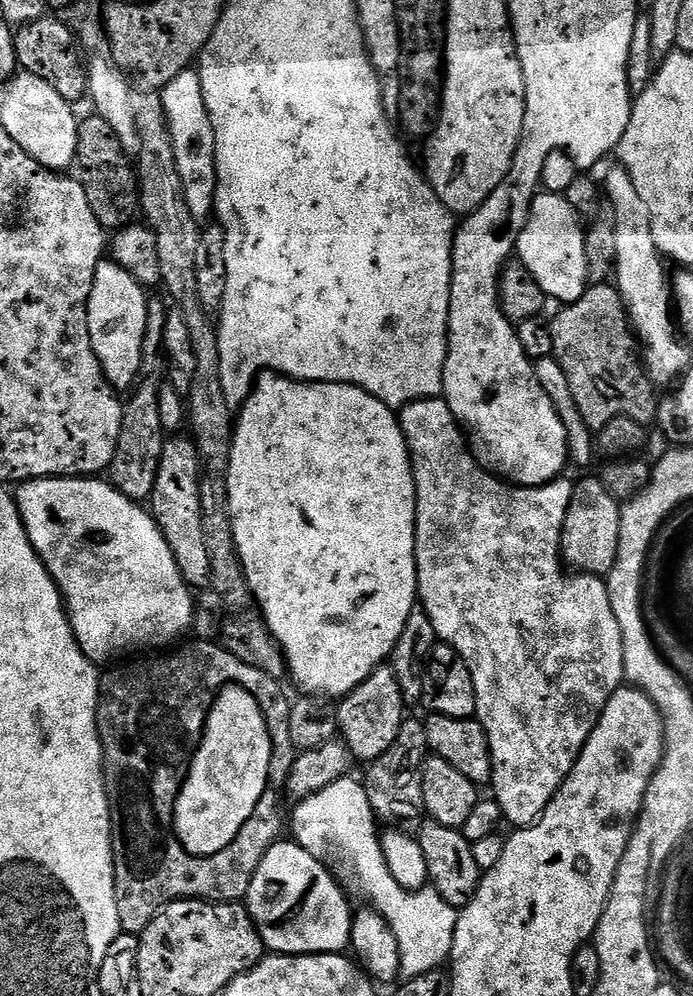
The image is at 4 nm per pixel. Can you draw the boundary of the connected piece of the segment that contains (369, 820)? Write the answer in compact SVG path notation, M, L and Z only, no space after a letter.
M346 775L338 782L326 786L326 790L318 790L310 798L299 801L293 807L296 809L293 810L292 816L290 812L290 836L292 832L291 839L312 856L323 857L324 847L328 847L330 851L336 852L338 859L344 860L345 866L356 875L361 894L372 903L369 905L380 913L380 917L390 926L390 930L394 930L394 938L398 938L401 977L404 980L413 980L427 972L437 971L443 965L440 963L443 960L445 963L451 957L458 912L431 886L422 887L416 892L408 892L402 886L398 886L398 882L394 882L386 866L386 858L382 854L380 836L378 831L376 832L378 827L376 813L370 806L363 783L359 779L352 779L351 775Z

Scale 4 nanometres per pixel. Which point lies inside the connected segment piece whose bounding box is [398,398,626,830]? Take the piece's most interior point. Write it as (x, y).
(546, 653)

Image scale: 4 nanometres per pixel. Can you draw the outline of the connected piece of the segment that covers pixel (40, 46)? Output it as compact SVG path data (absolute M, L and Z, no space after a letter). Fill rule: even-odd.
M45 14L40 20L35 20L30 24L15 29L16 63L23 71L34 74L38 78L42 78L42 82L50 82L50 86L54 86L54 90L58 90L58 94L62 94L62 98L66 98L70 102L77 102L76 100L85 99L88 91L86 64L82 59L82 52L78 47L78 41L74 35L73 29L71 27L67 28L62 21L55 20L52 16L55 15Z

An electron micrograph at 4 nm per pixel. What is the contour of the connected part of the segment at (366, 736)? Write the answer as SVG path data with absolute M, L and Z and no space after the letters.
M390 666L375 668L349 696L339 701L336 717L340 723L338 729L345 746L351 750L357 761L371 762L376 760L390 746L394 746L394 738L398 738L398 730L406 719L406 705L402 698L402 686L398 686L398 678Z

